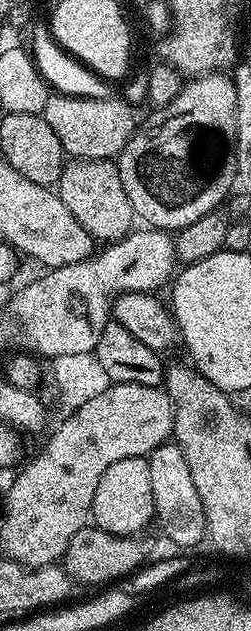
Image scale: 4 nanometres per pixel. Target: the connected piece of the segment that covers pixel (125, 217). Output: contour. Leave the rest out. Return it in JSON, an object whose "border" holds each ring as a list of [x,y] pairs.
{"border":[[[70,160],[61,172],[55,192],[63,199],[63,203],[67,203],[67,211],[71,211],[77,222],[92,235],[94,242],[120,241],[134,228],[135,214],[131,207],[131,199],[127,199],[123,179],[112,160]]]}

